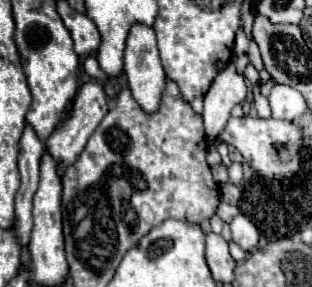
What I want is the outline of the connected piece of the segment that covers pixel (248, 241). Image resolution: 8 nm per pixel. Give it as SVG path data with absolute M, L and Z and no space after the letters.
M236 215L230 221L230 231L232 231L232 241L240 245L244 251L250 251L252 247L256 247L258 237L260 237L258 229L246 215Z

